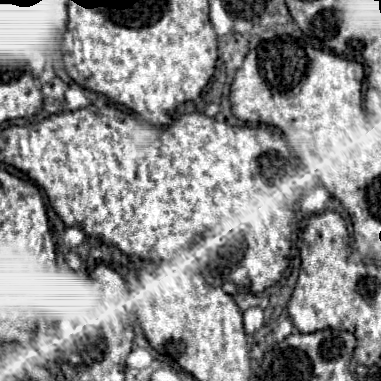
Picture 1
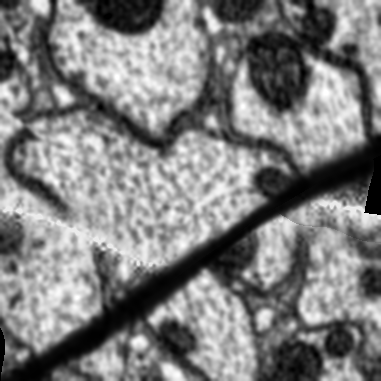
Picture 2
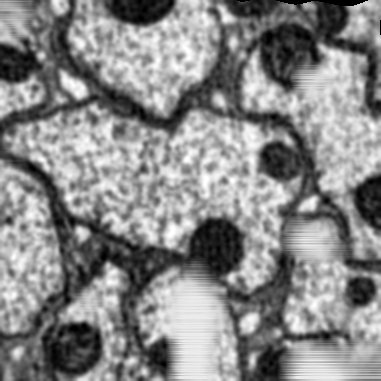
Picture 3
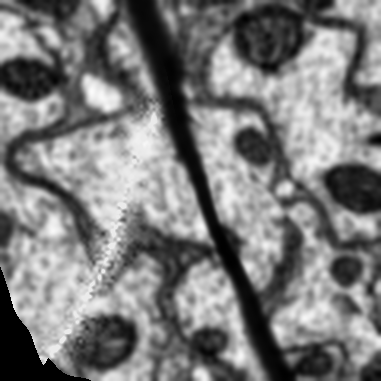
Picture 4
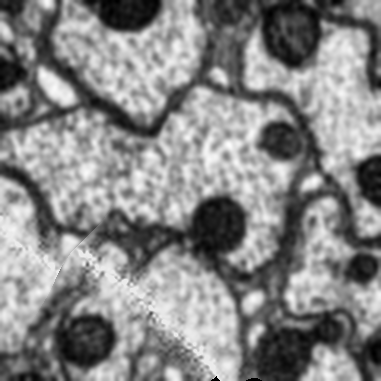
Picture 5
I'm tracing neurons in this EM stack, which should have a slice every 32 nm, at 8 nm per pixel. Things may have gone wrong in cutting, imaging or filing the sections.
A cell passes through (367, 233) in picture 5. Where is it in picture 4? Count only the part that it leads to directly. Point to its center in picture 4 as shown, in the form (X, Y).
(341, 161)

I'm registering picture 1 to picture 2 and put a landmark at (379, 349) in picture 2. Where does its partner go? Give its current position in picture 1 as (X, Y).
(372, 353)

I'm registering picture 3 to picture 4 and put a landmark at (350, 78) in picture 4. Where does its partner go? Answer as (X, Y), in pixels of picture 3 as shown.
(370, 94)

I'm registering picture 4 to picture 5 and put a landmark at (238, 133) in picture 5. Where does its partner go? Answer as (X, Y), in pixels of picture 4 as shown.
(230, 163)

